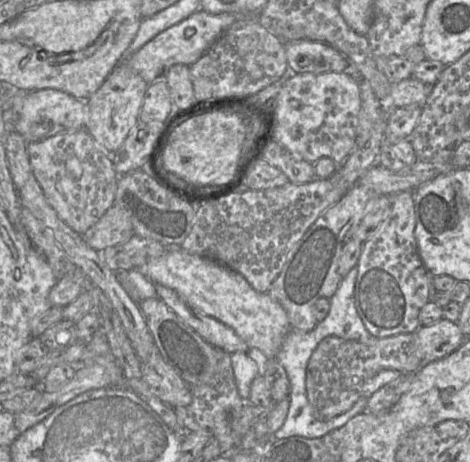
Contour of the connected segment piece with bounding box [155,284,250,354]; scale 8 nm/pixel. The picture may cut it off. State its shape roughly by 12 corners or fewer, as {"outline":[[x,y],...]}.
{"outline":[[160,284],[157,297],[210,345],[250,349],[231,328]]}

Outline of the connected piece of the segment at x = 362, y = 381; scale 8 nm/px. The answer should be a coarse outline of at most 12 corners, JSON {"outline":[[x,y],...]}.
{"outline":[[414,333],[325,337],[306,367],[313,415],[348,411],[382,370],[421,367]]}

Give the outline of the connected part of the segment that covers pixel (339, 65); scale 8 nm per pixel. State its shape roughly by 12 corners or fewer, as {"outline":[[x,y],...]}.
{"outline":[[284,42],[295,73],[345,72],[348,59],[325,43]]}

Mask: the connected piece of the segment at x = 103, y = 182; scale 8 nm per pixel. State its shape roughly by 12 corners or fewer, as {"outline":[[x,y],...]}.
{"outline":[[86,129],[27,143],[34,177],[79,235],[114,205],[111,155]]}

